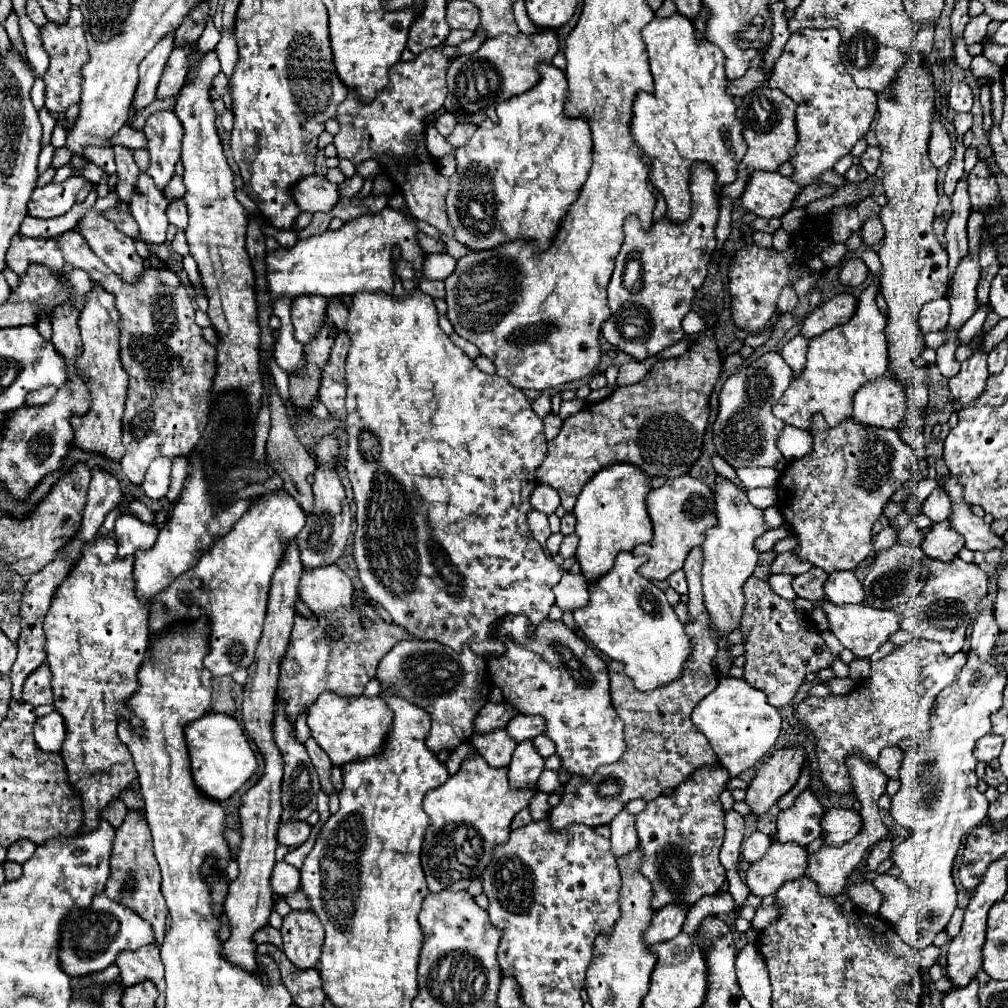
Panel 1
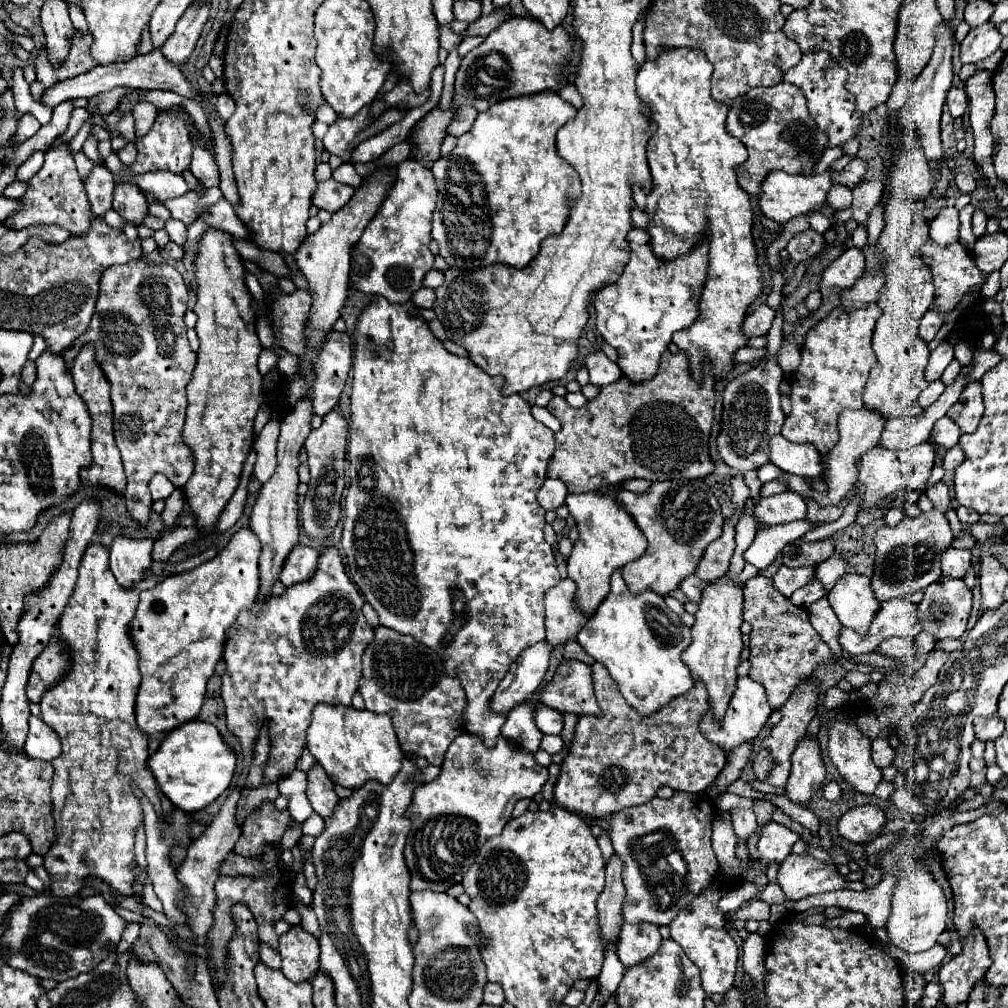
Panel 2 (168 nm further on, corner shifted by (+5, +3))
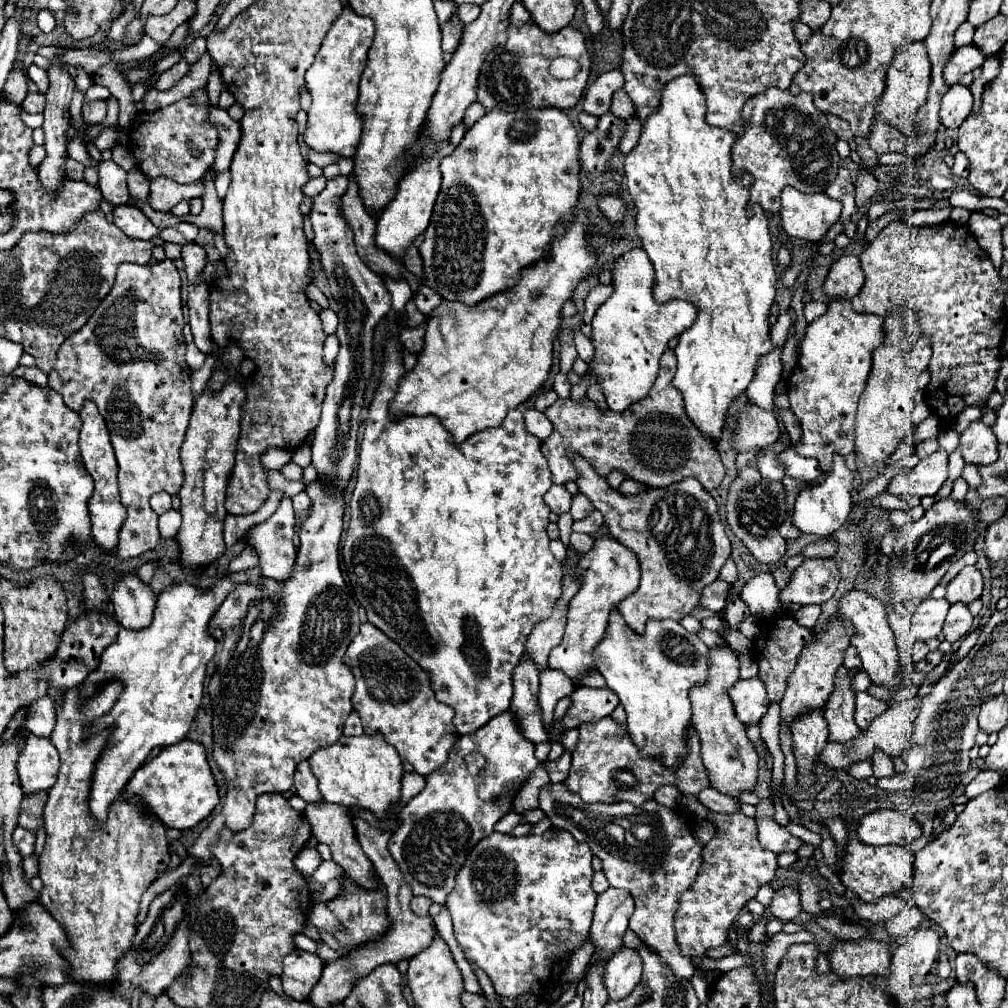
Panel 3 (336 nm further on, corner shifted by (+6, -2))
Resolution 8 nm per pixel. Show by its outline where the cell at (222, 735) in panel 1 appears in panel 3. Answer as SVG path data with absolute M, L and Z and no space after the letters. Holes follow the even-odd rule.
M180 741L160 751L158 757L144 763L124 787L124 799L140 797L142 811L154 815L164 827L170 829L190 829L202 819L206 819L218 805L218 789L212 771L206 763L206 751L200 743Z

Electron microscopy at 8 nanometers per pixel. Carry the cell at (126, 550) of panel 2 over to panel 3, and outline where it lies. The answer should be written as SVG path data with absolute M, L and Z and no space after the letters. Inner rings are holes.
M136 573L124 575L112 593L112 607L118 623L128 629L144 629L152 623L156 599L150 585L144 585Z

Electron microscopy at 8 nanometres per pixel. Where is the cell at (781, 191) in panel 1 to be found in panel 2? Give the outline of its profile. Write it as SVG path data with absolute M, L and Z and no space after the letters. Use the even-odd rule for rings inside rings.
M829 168L823 174L815 174L815 176L791 176L785 172L769 172L761 184L761 192L757 194L757 202L759 202L761 212L767 218L775 220L777 224L785 224L787 220L791 220L799 214L809 214L811 228L815 232L823 234L831 228L831 222L827 216L823 216L819 212L819 206L825 204L825 196L827 196L829 186L831 186L831 170Z

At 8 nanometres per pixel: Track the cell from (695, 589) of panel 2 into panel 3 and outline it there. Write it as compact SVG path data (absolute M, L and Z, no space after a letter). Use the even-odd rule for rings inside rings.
M716 579L712 585L708 585L704 589L704 595L702 595L702 607L714 611L714 613L720 613L726 605L726 597L728 597L728 591L730 591L730 585L722 579Z

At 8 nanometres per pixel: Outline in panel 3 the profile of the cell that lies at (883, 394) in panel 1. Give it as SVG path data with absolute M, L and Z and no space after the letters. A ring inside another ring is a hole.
M834 455L834 465L832 465L828 477L822 483L810 487L808 491L798 493L794 511L792 511L792 525L802 533L812 533L812 535L820 535L820 537L828 537L834 531L838 531L846 523L846 519L852 511L852 497L850 497L852 479L854 479L854 475L844 465L842 455Z

